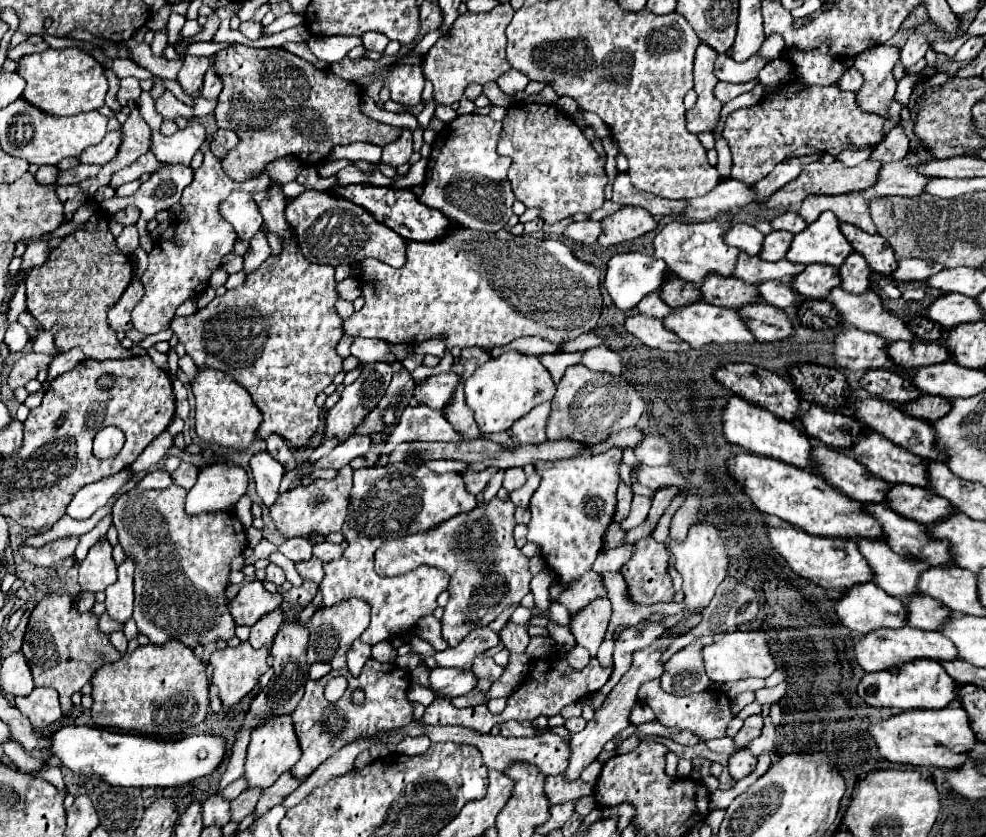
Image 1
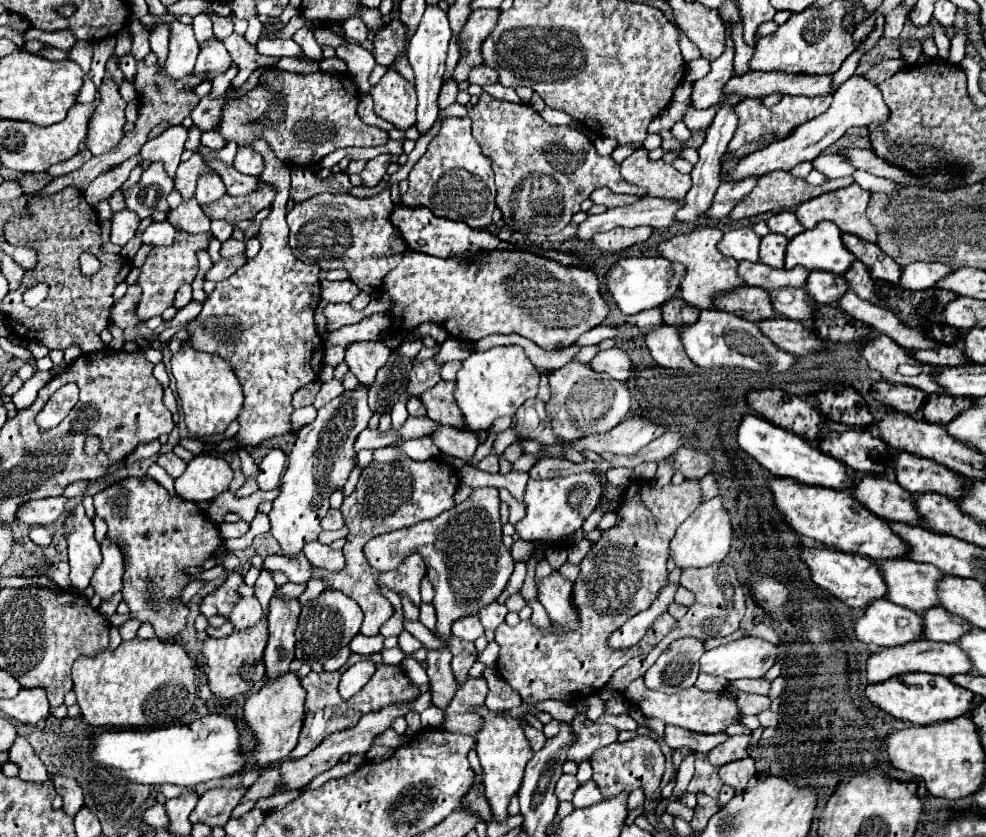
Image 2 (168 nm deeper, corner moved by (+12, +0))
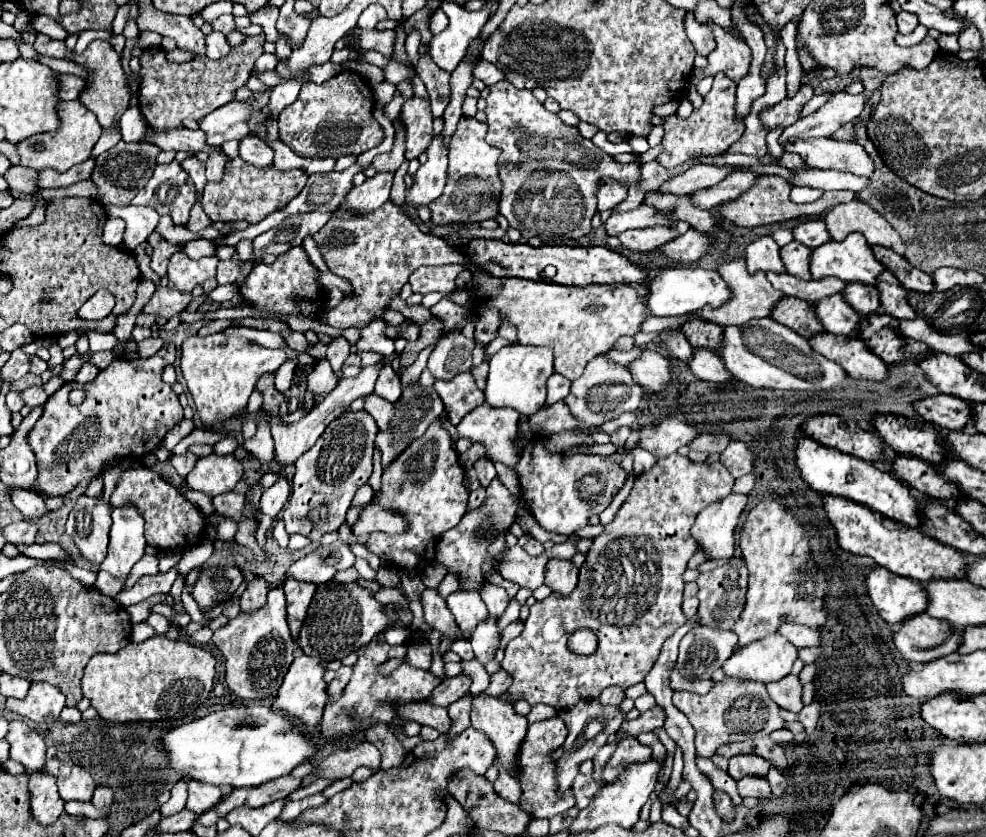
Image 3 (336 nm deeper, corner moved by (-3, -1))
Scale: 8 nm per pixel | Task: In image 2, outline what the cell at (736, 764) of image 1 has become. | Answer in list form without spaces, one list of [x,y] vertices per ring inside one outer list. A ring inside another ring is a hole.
[[[743,758],[737,762],[729,762],[725,766],[719,766],[719,776],[723,784],[733,786],[737,792],[747,788],[747,782],[751,776],[755,776],[755,760],[753,758]]]

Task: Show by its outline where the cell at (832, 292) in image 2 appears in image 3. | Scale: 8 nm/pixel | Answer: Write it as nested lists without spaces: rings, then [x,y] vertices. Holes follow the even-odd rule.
[[[848,283],[844,297],[860,315],[874,315],[880,309],[880,293],[874,285],[864,283]]]

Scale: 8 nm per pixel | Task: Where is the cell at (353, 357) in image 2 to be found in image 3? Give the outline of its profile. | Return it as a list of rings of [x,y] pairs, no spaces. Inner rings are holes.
[[[390,365],[382,367],[380,371],[380,377],[376,381],[376,389],[374,389],[376,395],[380,395],[382,399],[390,401],[390,403],[396,403],[400,399],[400,393],[402,393],[402,383],[400,383],[400,377],[394,373],[394,369]]]

